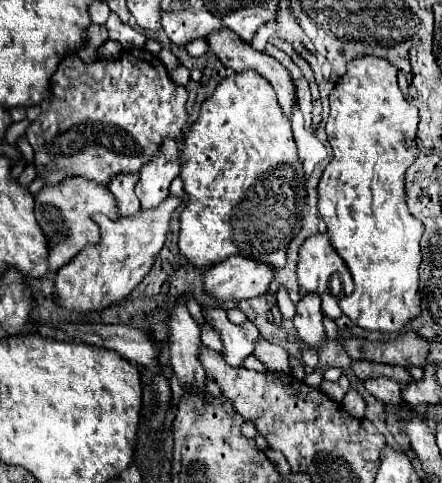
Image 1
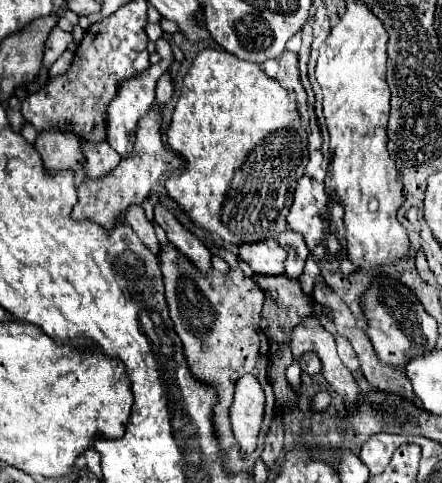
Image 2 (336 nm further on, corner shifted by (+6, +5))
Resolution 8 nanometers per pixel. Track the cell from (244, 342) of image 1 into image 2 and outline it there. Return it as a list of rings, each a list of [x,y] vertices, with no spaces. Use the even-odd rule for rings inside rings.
[[[155,202],[155,222],[165,228],[169,242],[173,242],[187,258],[191,258],[201,272],[211,268],[211,252],[205,248],[205,244],[193,236],[161,202]]]

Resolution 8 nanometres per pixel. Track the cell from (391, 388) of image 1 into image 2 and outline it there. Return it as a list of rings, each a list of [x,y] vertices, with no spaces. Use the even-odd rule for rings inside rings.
[[[335,334],[335,342],[337,342],[337,352],[339,352],[341,362],[343,362],[351,372],[359,370],[359,360],[357,360],[357,356],[355,356],[355,352],[353,352],[349,340],[343,338],[343,336],[337,336],[337,334]]]

